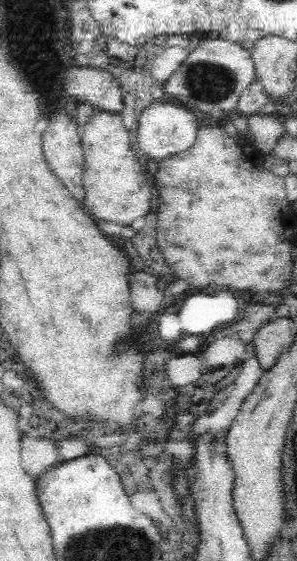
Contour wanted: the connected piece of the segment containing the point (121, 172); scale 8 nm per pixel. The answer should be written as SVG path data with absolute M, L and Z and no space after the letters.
M100 111L93 114L91 120L81 130L81 142L84 152L82 181L85 200L85 204L82 205L87 208L86 214L95 216L97 220L129 226L137 218L149 214L149 204L151 204L151 198L153 198L153 184L149 182L149 179L145 178L145 174L141 170L141 164L139 164L139 160L137 160L137 156L135 156L131 148L128 130L123 124L120 114Z

